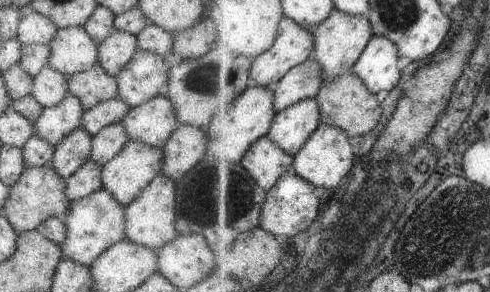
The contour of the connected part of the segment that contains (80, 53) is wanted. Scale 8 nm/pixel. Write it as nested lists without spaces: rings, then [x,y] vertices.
[[[82,27],[57,29],[48,44],[46,67],[66,78],[90,69],[96,63],[96,44]]]

